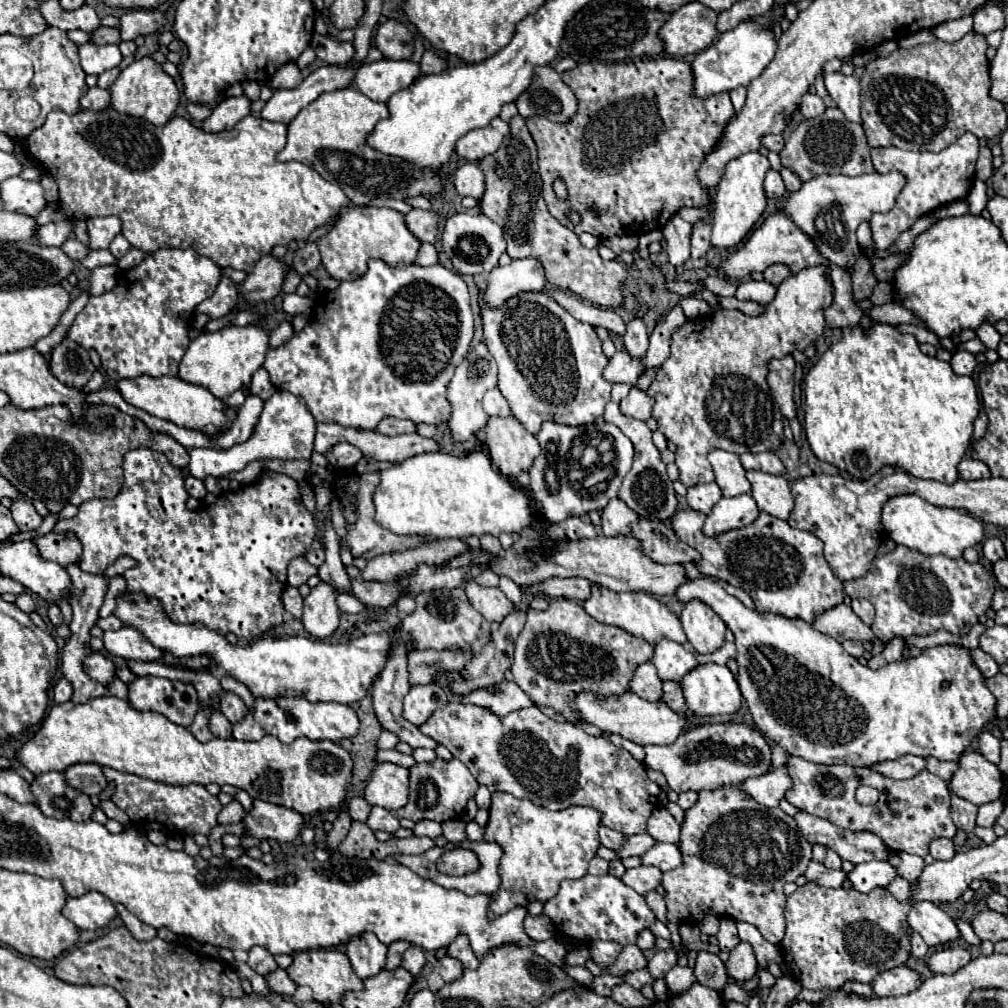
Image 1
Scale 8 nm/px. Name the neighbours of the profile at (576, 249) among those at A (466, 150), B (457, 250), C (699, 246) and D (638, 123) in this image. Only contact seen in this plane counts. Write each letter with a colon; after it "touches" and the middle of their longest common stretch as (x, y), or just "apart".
A: touches (500, 145)
B: touches (500, 228)
C: apart
D: touches (541, 183)

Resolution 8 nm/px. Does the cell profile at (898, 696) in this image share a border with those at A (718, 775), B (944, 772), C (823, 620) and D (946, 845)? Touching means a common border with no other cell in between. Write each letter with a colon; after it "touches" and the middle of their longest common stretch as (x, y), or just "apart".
A: touches (762, 733)
B: touches (941, 759)
C: touches (824, 633)
D: apart

